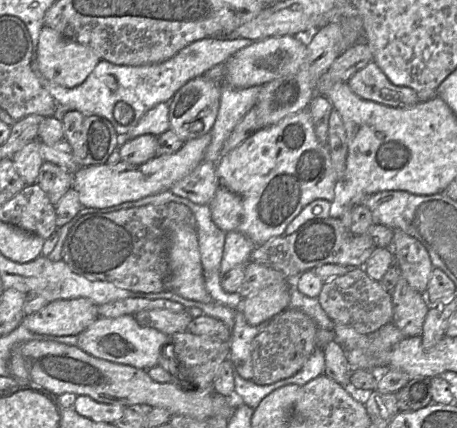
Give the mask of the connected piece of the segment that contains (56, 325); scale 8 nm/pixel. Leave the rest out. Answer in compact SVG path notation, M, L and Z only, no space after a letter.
M76 298L50 302L41 310L31 315L24 316L21 324L35 334L77 336L97 318L99 318L98 305L88 298Z

